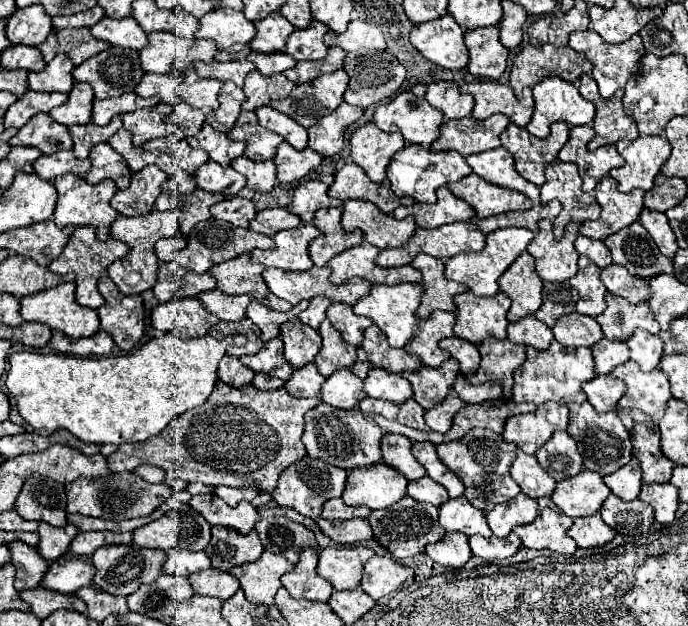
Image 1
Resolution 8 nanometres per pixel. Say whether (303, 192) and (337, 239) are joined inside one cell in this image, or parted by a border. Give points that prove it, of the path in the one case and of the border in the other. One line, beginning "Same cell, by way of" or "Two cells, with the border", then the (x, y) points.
Two cells, with the border (312, 224), (315, 213), (319, 209), (329, 207), (342, 207)

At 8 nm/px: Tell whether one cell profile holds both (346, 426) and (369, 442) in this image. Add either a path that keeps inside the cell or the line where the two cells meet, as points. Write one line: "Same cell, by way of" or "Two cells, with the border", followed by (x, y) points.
Same cell, by way of (357, 436)

